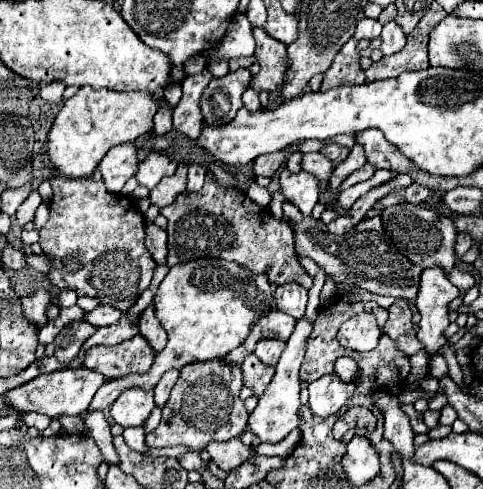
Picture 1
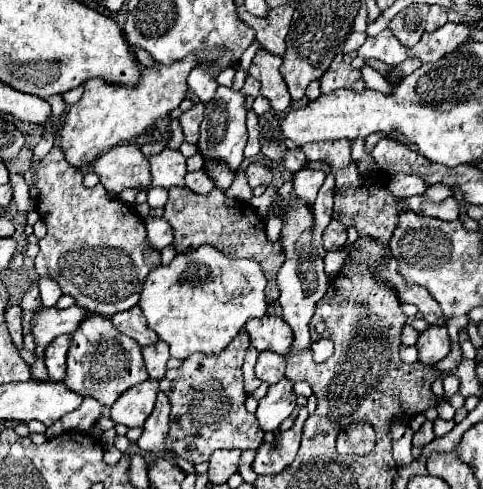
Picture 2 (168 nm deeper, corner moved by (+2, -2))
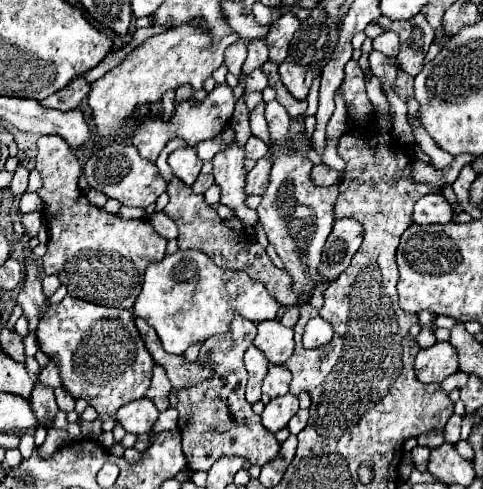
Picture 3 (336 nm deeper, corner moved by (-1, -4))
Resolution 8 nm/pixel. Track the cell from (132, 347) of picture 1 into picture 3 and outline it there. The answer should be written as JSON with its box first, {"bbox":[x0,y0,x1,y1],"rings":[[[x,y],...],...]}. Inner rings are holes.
{"bbox":[36,295,154,415],"rings":[[[66,295],[62,303],[48,307],[36,337],[40,349],[60,365],[62,387],[102,415],[114,415],[122,405],[144,397],[150,387],[154,359],[136,331],[132,311],[92,305]]]}

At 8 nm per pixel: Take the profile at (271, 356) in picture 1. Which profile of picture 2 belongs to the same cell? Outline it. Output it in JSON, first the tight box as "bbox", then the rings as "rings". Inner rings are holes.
{"bbox":[255,351,285,385],"rings":[[[271,351],[259,353],[255,375],[257,375],[257,379],[265,381],[267,385],[281,381],[285,377],[285,359],[279,357],[277,353],[271,353]]]}

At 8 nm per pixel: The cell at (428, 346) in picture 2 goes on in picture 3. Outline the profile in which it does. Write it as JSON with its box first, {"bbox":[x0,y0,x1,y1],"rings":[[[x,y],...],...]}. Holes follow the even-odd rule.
{"bbox":[416,341,458,383],"rings":[[[438,341],[416,355],[416,375],[422,383],[440,383],[458,371],[456,349],[448,341]]]}

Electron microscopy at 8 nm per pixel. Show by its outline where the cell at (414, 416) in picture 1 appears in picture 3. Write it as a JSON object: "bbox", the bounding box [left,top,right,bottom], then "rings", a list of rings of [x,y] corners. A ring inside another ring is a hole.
{"bbox":[412,447,430,471],"rings":[[[414,447],[412,449],[412,459],[414,459],[414,465],[420,469],[420,471],[426,471],[426,465],[428,465],[428,457],[430,457],[430,447]]]}

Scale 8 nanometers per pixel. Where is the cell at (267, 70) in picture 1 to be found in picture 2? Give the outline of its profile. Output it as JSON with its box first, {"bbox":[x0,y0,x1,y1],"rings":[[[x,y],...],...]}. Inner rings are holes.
{"bbox":[249,49,291,113],"rings":[[[259,49],[251,67],[249,75],[261,81],[261,93],[269,99],[273,111],[285,113],[291,107],[291,97],[287,91],[287,85],[279,73],[281,67],[281,57],[269,55],[265,49]]]}

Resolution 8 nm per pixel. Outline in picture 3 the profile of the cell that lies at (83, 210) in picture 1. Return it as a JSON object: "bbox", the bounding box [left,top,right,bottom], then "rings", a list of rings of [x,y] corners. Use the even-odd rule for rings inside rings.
{"bbox":[36,135,166,309],"rings":[[[44,135],[38,139],[36,171],[42,175],[38,195],[44,203],[42,215],[50,233],[48,251],[42,257],[46,275],[56,275],[66,285],[68,295],[96,305],[132,309],[140,293],[144,271],[150,263],[166,257],[164,241],[148,221],[122,219],[90,205],[78,187],[80,163],[70,145],[60,135]]]}

